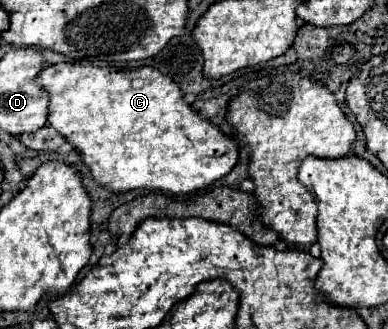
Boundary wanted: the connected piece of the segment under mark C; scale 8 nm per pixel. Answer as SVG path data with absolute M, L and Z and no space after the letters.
M62 62L44 67L38 73L36 83L44 87L50 97L46 125L56 129L70 145L76 147L82 163L90 169L92 179L112 193L124 193L130 189L154 189L172 195L194 193L224 177L238 159L236 143L206 119L200 119L184 103L180 87L154 67L116 69Z

